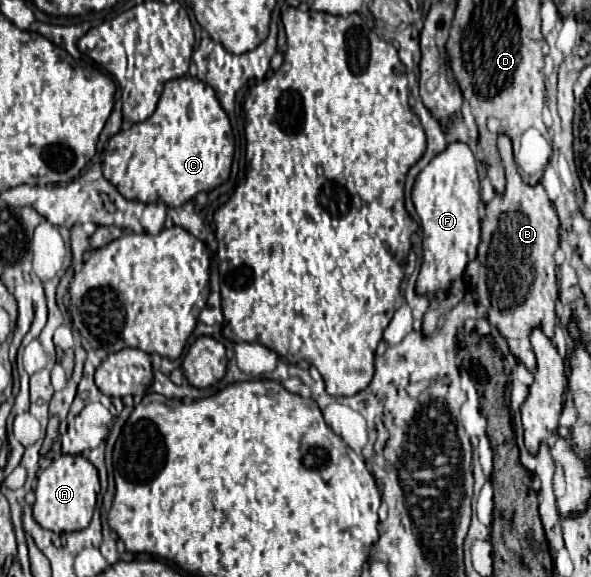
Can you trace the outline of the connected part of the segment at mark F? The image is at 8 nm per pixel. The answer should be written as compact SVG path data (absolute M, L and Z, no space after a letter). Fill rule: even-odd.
M452 142L416 176L412 186L412 202L422 222L422 254L424 262L418 274L416 290L428 296L444 296L444 288L462 276L466 264L476 258L480 242L480 186L476 160L468 144Z

